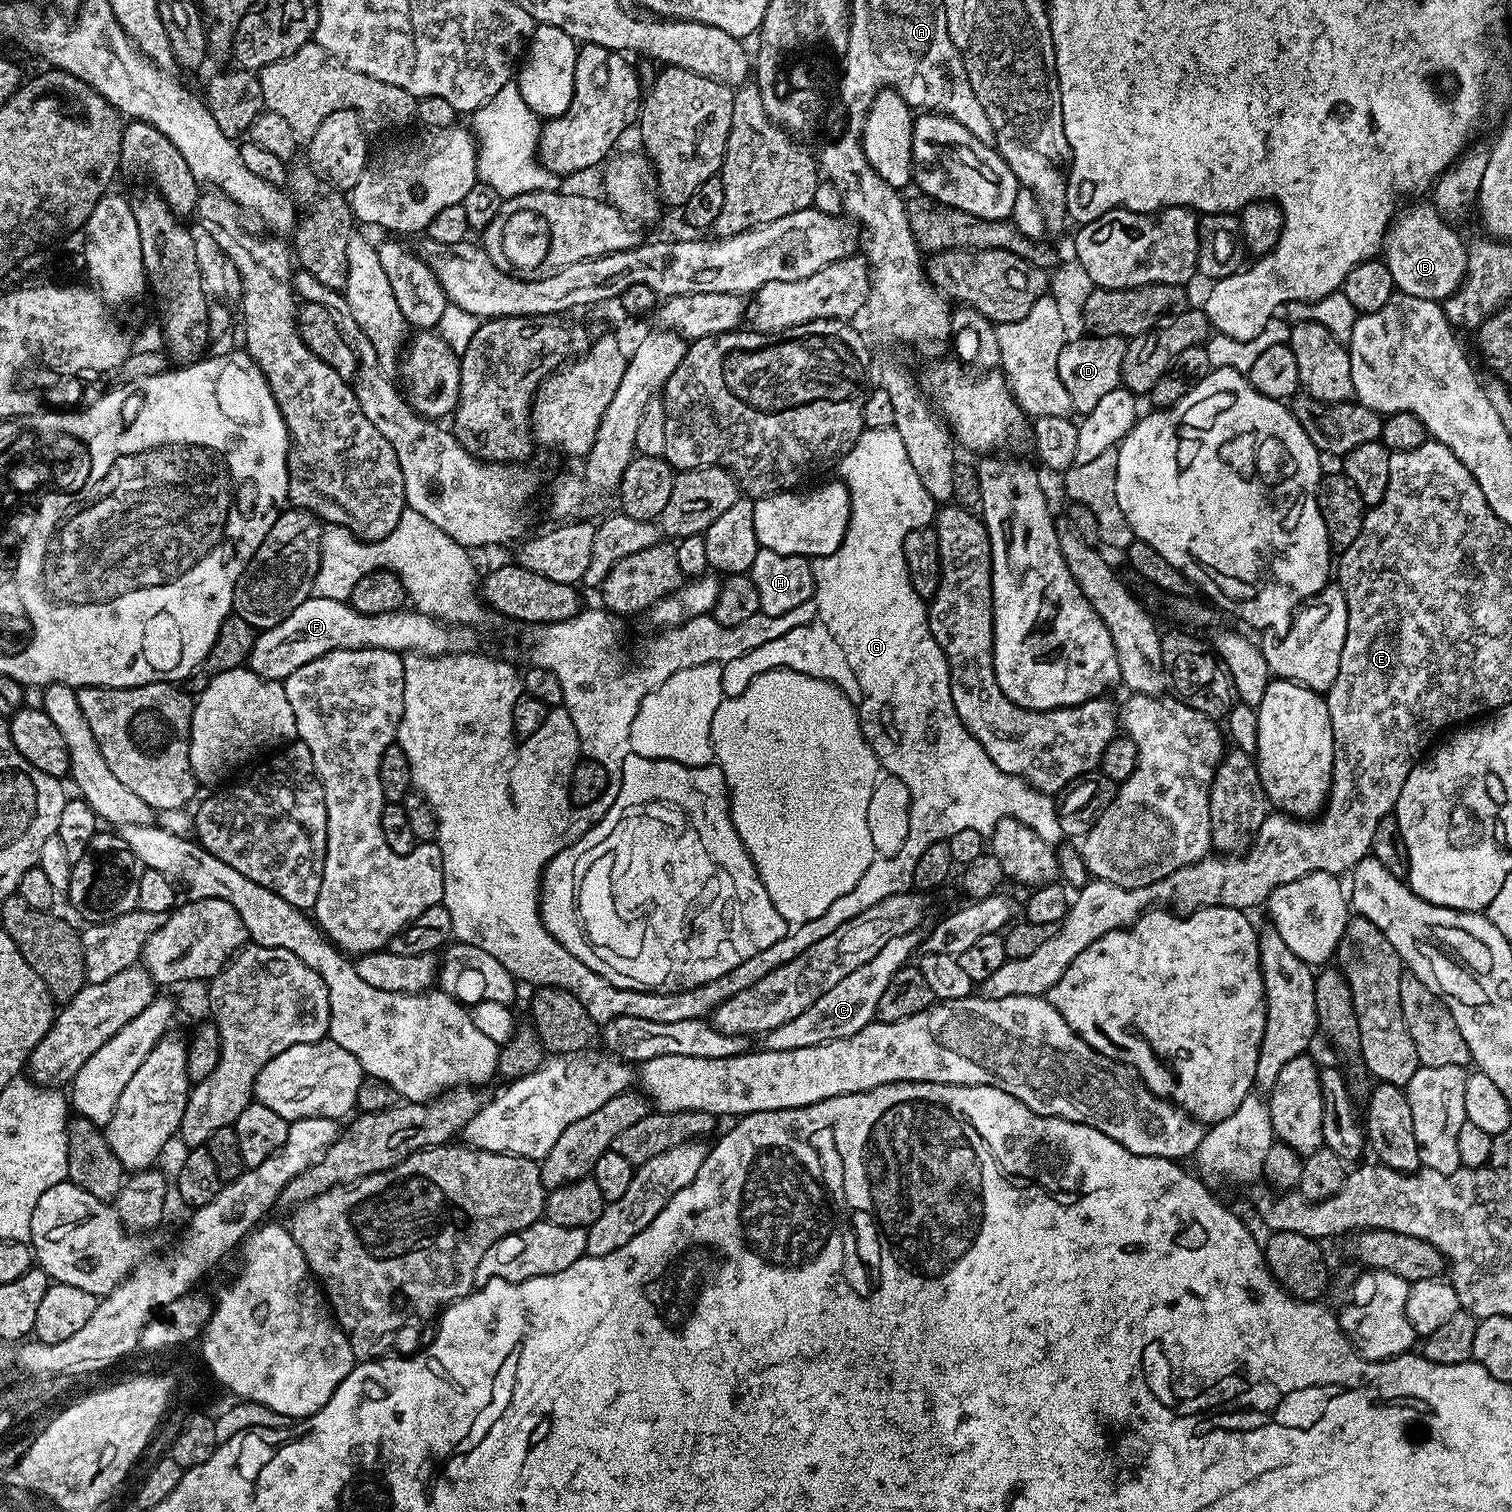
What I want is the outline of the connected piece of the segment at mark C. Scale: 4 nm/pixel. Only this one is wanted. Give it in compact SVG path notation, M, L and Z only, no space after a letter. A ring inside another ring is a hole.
M919 931L907 932L898 938L890 938L890 942L886 942L886 946L882 946L882 950L878 950L878 954L870 958L870 962L846 974L842 982L835 984L831 990L826 990L826 994L822 994L822 998L818 998L814 1006L802 1010L798 1018L790 1018L790 1022L782 1022L782 1026L763 1033L763 1047L767 1051L802 1050L802 1046L829 1044L858 1034L858 1030L862 1030L876 1020L878 1002L886 991L886 986L890 986L890 978L894 978L894 974L898 974L898 970L911 961L908 959L912 955L913 957L917 955L921 944L922 936Z

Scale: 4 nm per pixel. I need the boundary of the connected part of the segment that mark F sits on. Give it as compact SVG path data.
M313 594L306 602L302 602L302 606L298 606L298 610L278 622L278 626L257 631L246 664L262 679L282 682L287 676L294 674L294 670L306 666L306 662L314 662L314 658L322 658L322 654L330 654L339 648L381 648L401 654L420 652L424 656L447 656L449 652L459 652L465 647L463 634L465 635L463 631L415 610L401 610L390 614L362 614L354 610L351 603Z

